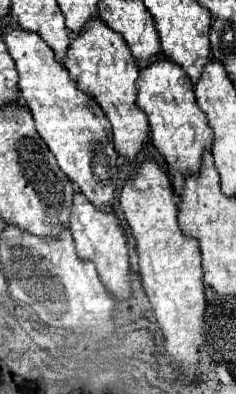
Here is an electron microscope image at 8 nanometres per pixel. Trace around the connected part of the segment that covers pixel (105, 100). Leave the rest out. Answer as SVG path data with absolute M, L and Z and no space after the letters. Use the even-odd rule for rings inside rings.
M91 17L85 23L83 31L73 35L73 39L69 39L69 49L63 63L71 73L73 81L79 83L79 89L93 95L95 101L105 111L113 127L115 149L127 159L133 159L149 137L149 123L145 111L139 109L135 103L137 99L135 81L139 75L139 65L135 57L129 53L129 47L125 45L121 33L109 29L99 17Z

